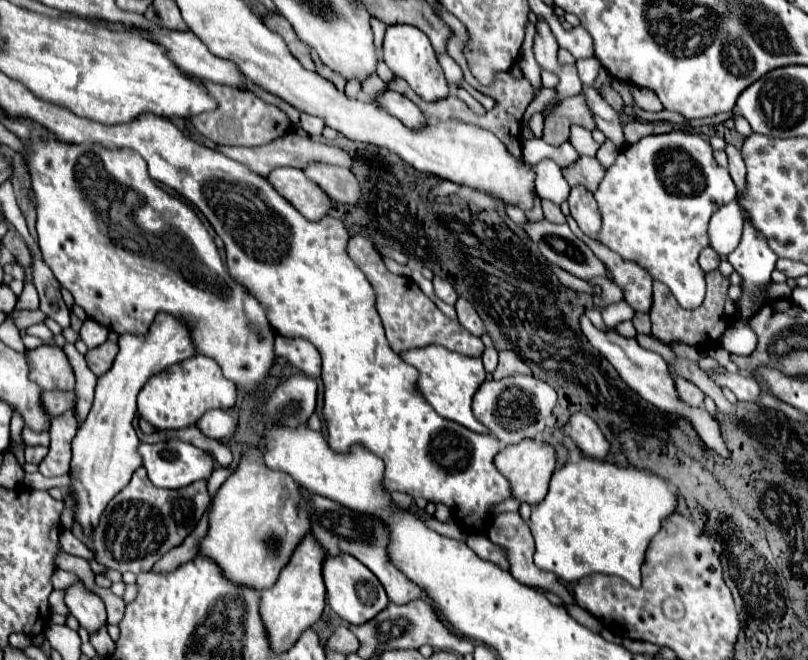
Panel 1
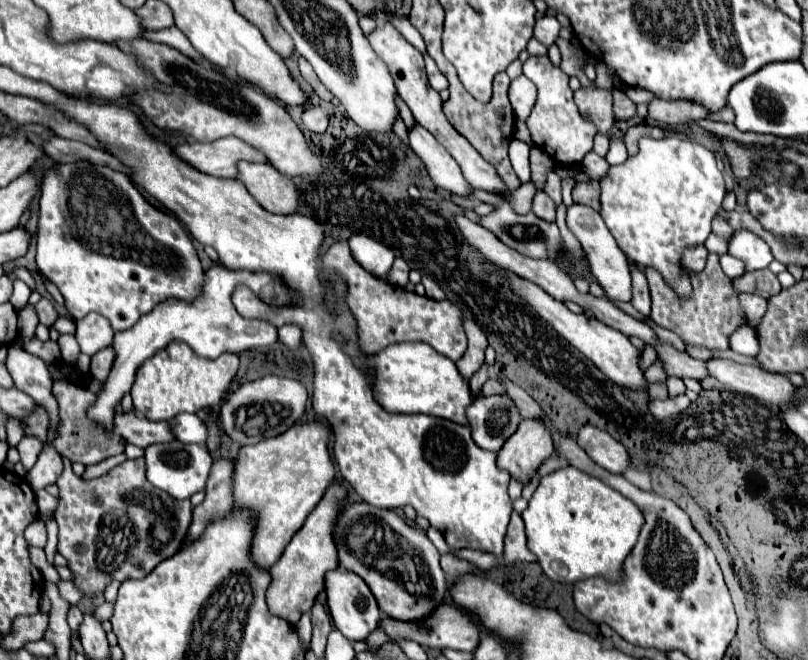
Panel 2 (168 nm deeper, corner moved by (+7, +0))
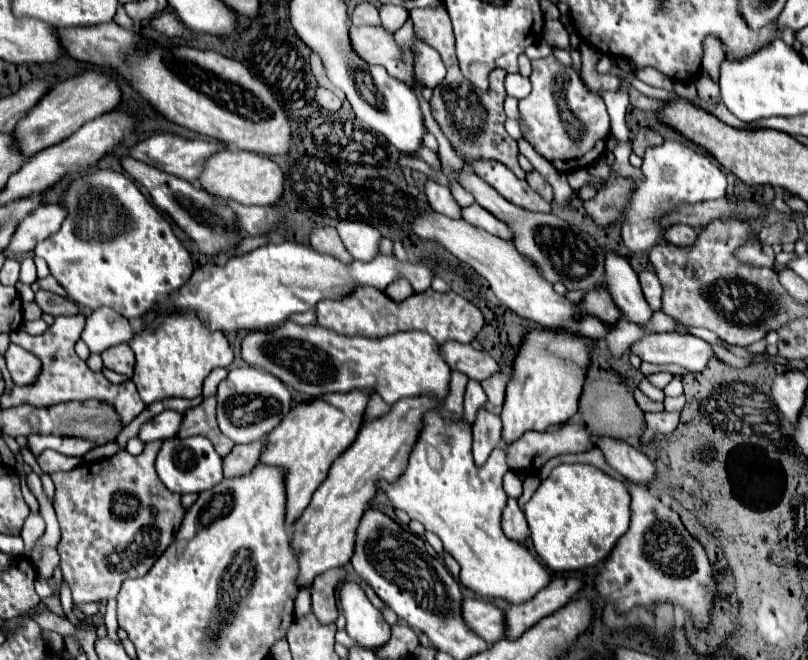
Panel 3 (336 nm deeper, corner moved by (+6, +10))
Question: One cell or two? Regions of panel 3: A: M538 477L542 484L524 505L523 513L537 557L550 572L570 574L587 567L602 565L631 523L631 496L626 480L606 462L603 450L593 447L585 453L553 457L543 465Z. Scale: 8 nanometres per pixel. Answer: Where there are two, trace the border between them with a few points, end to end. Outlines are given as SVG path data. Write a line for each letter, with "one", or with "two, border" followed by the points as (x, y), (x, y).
A: two, border (542, 480), (558, 464), (589, 463), (625, 483)

